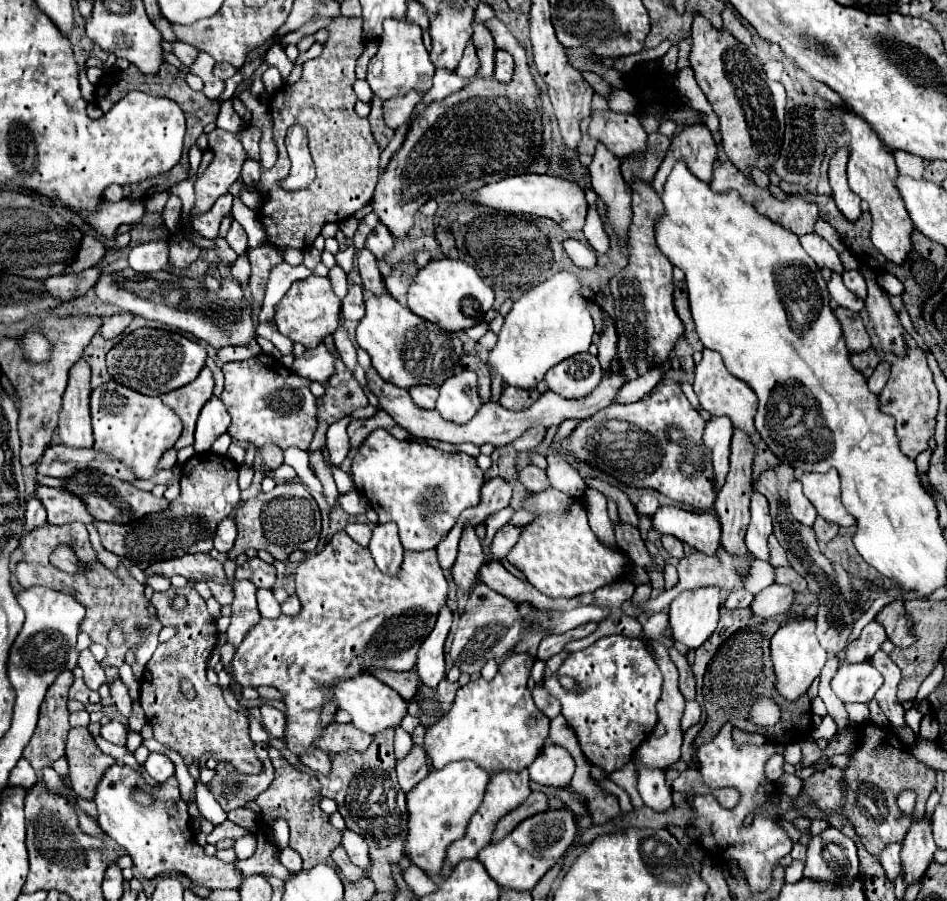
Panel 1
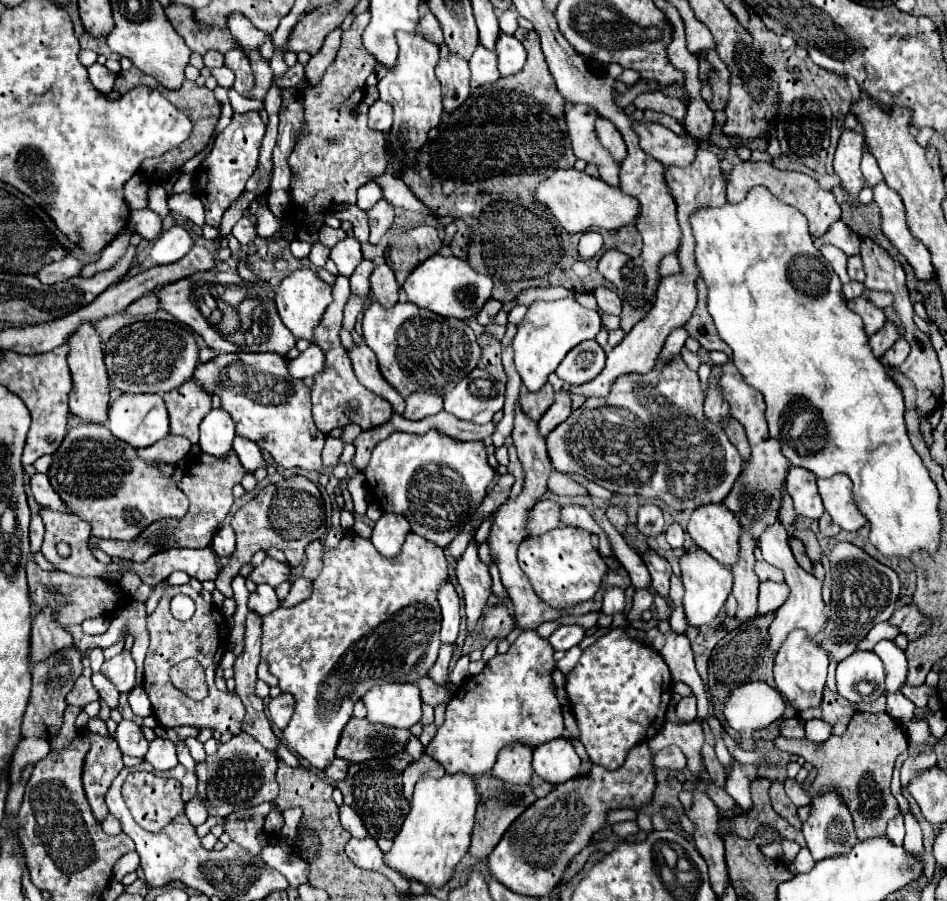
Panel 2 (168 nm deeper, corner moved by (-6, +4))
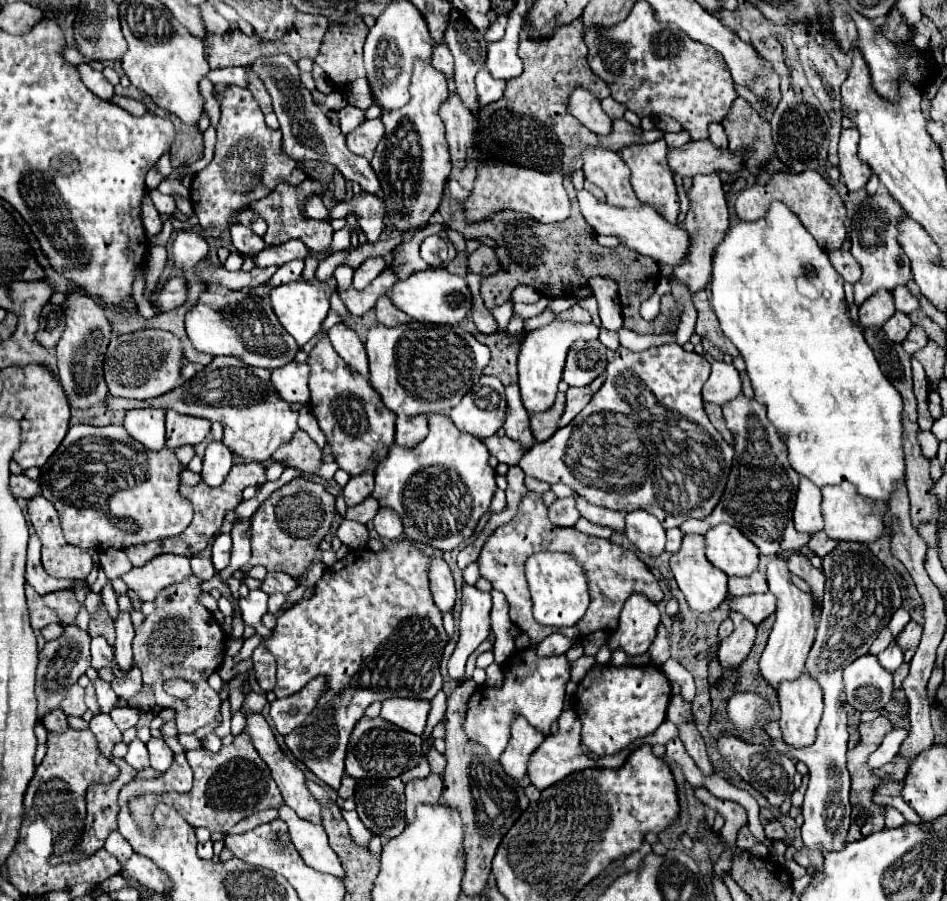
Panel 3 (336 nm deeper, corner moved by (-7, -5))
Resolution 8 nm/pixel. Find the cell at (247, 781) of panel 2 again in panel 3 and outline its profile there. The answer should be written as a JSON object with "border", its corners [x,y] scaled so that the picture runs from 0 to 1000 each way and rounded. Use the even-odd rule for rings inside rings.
{"border":[[[253,815],[247,819],[243,828],[234,828],[232,835],[224,837],[218,830],[199,832],[196,844],[205,857],[205,875],[199,881],[173,879],[173,881],[150,881],[137,888],[137,903],[146,915],[146,921],[152,928],[165,926],[165,915],[161,910],[161,901],[167,890],[177,890],[186,901],[205,919],[215,917],[222,923],[239,926],[249,912],[262,908],[275,899],[296,899],[300,895],[300,886],[285,861],[281,846],[275,841],[270,830],[266,828],[262,815]]]}

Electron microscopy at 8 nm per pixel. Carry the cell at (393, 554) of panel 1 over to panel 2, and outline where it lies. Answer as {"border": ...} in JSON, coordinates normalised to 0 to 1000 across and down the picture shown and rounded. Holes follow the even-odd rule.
{"border":[[[404,569],[394,585],[392,600],[400,614],[404,614],[407,618],[417,618],[428,600],[430,589],[432,589],[432,583],[426,572]]]}

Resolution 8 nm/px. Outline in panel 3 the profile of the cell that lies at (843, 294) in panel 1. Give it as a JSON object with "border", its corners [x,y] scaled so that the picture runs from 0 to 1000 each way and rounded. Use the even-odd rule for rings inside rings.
{"border":[[[948,317],[944,324],[942,324],[942,331],[944,331],[944,340],[948,346],[955,346],[955,349],[961,349],[963,344],[969,342],[969,331],[965,331],[957,317]]]}

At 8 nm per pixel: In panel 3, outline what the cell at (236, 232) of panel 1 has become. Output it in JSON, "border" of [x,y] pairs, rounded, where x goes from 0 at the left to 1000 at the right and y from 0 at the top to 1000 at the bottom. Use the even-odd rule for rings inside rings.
{"border":[[[247,249],[243,253],[243,260],[245,260],[245,271],[249,273],[251,280],[256,282],[264,282],[264,284],[270,284],[272,280],[277,280],[281,275],[279,266],[275,262],[270,262],[264,253],[256,251],[256,249]]]}

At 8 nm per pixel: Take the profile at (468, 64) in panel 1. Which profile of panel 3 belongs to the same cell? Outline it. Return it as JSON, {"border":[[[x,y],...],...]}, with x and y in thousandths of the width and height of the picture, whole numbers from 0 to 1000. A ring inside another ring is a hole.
{"border":[[[509,75],[503,82],[503,102],[505,102],[505,115],[507,118],[524,113],[532,104],[532,98],[534,98],[534,91],[520,87],[513,75]]]}

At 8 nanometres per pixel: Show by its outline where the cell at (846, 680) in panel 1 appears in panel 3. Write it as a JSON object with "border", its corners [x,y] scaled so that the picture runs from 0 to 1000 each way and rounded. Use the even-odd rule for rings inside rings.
{"border":[[[921,726],[904,730],[891,744],[893,779],[904,788],[933,786],[942,772],[942,748],[936,746]]]}

